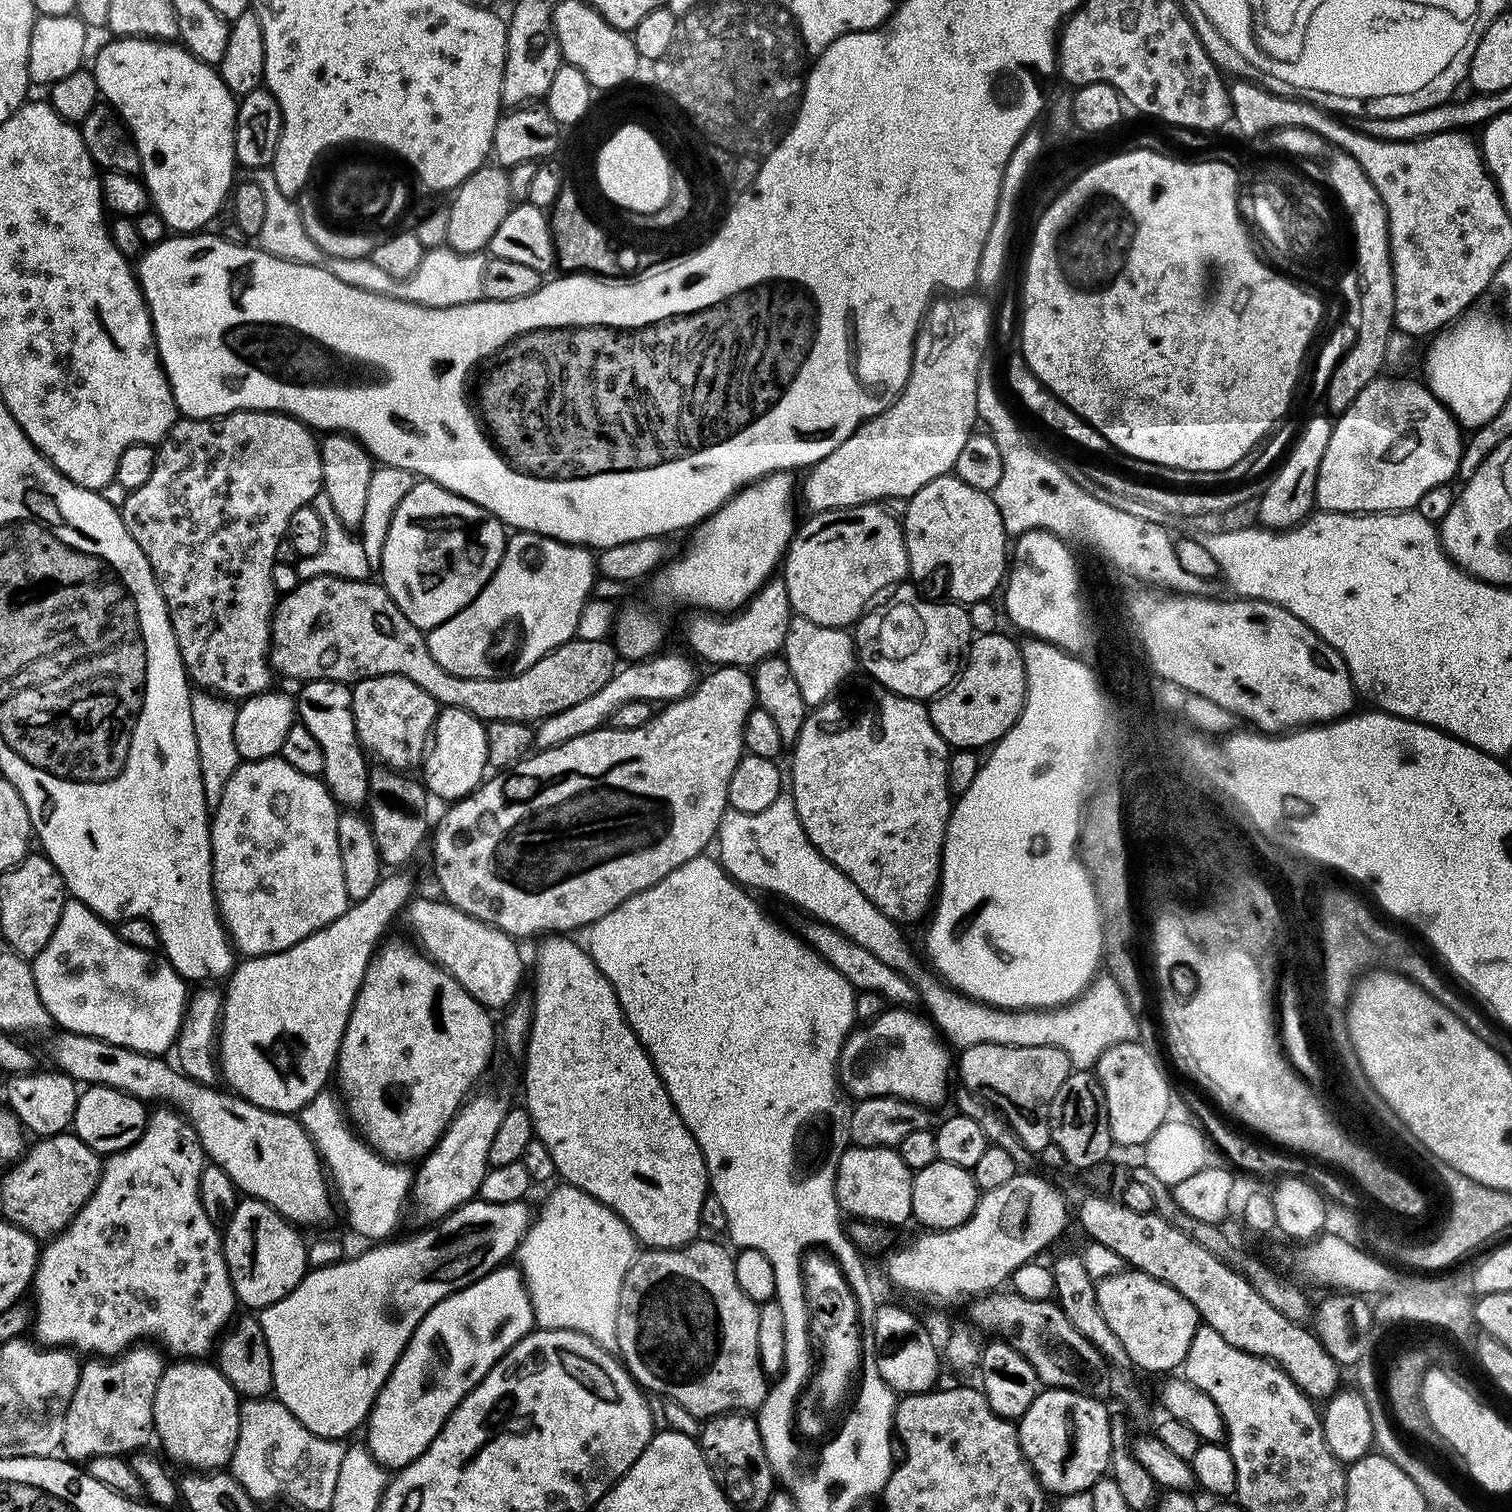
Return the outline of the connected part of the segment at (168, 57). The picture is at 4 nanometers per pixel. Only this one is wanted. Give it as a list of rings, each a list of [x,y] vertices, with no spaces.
[[[121,36],[109,39],[109,44],[104,44],[96,52],[96,61],[90,64],[90,71],[100,87],[101,97],[114,109],[117,116],[124,121],[128,131],[132,134],[132,140],[138,146],[140,155],[140,171],[144,185],[148,188],[148,198],[151,207],[166,222],[166,226],[176,234],[195,234],[209,227],[208,223],[220,212],[220,207],[225,207],[230,193],[234,187],[232,175],[238,172],[236,163],[236,151],[234,150],[234,134],[236,133],[236,106],[237,97],[222,82],[219,71],[213,65],[202,62],[191,56],[188,51],[176,42],[167,40],[143,40],[137,36]]]

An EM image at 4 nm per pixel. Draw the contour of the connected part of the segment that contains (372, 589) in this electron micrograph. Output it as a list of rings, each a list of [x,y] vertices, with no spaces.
[[[315,576],[309,580],[299,581],[296,589],[281,595],[276,605],[276,610],[272,613],[272,646],[270,649],[270,659],[273,669],[275,669],[279,675],[281,672],[282,675],[289,676],[290,679],[296,680],[295,682],[337,680],[349,686],[355,684],[358,680],[374,678],[375,676],[405,676],[406,678],[410,678],[410,682],[414,682],[414,686],[422,686],[422,690],[426,690],[426,694],[430,694],[430,698],[434,698],[437,705],[461,708],[485,722],[490,720],[505,720],[506,722],[532,724],[533,722],[544,720],[548,716],[558,714],[562,710],[570,710],[570,706],[578,706],[578,702],[586,702],[586,698],[598,694],[598,690],[602,690],[602,686],[606,686],[606,682],[610,682],[610,678],[614,678],[614,674],[618,671],[618,665],[622,660],[620,653],[616,650],[615,643],[613,643],[611,639],[605,638],[603,640],[591,641],[576,636],[573,639],[567,640],[562,646],[555,648],[550,654],[538,658],[538,662],[534,662],[534,666],[522,670],[518,676],[491,676],[490,678],[458,678],[457,676],[451,676],[449,672],[442,670],[442,666],[438,666],[438,662],[434,662],[434,654],[430,654],[430,646],[428,645],[425,633],[421,631],[421,629],[416,628],[414,622],[410,622],[410,618],[406,618],[406,614],[402,614],[402,610],[394,602],[394,598],[390,598],[390,594],[384,589],[383,583],[370,583],[367,579],[344,580],[342,577]]]

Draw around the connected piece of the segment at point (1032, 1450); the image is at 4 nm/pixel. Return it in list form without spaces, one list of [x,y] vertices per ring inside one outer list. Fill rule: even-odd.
[[[1049,1388],[1037,1392],[1030,1410],[1018,1421],[1020,1449],[1027,1458],[1045,1493],[1057,1492],[1057,1497],[1073,1495],[1092,1489],[1099,1480],[1105,1479],[1108,1463],[1112,1460],[1112,1424],[1108,1421],[1108,1408],[1095,1395],[1087,1392],[1071,1392],[1065,1388]]]

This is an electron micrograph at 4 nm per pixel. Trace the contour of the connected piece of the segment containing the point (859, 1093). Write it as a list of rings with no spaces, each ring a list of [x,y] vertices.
[[[899,1006],[888,1008],[870,1024],[849,1033],[840,1052],[838,1069],[843,1089],[845,1086],[858,1100],[894,1096],[927,1108],[934,1108],[945,1100],[950,1070],[949,1049],[932,1022],[917,1014],[913,1009]]]

